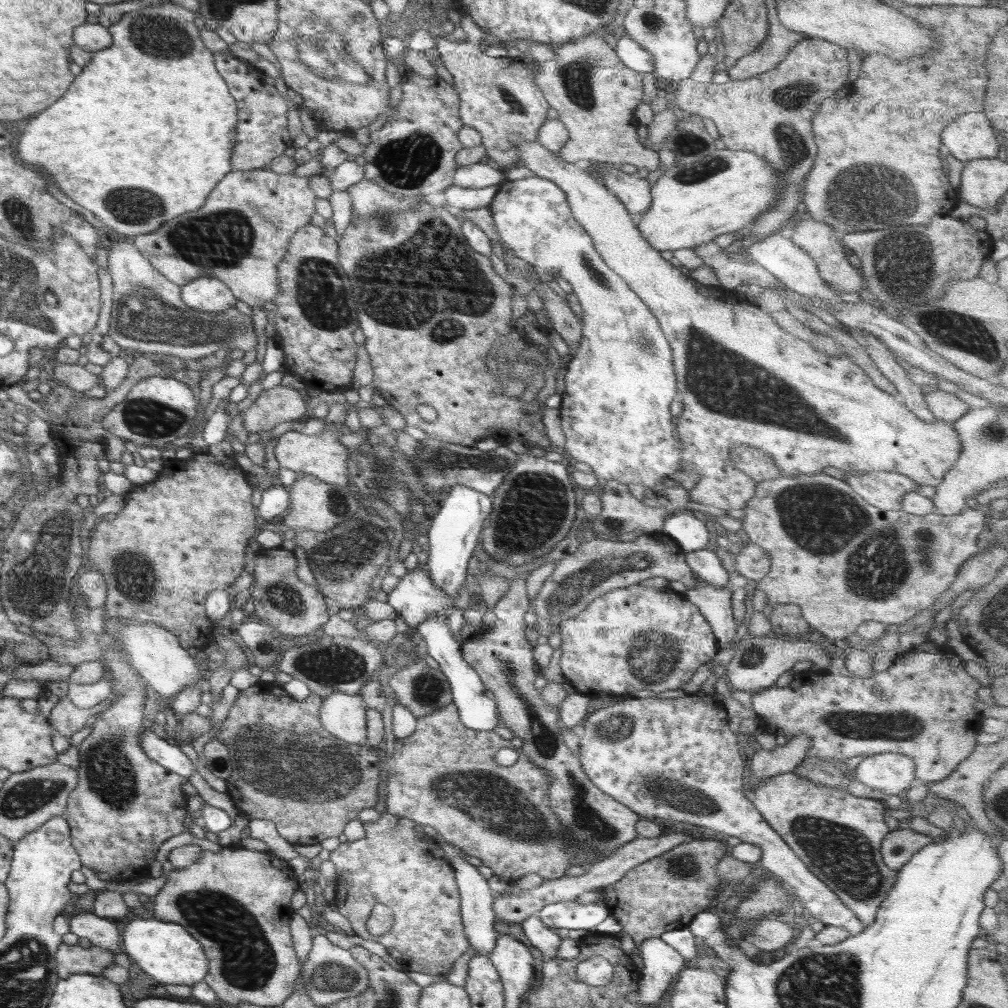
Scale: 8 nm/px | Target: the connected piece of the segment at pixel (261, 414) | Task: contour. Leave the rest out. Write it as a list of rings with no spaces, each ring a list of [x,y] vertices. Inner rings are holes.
[[[277,385],[262,391],[252,406],[242,412],[242,421],[249,433],[271,432],[281,423],[303,420],[308,415],[307,398],[302,392]]]

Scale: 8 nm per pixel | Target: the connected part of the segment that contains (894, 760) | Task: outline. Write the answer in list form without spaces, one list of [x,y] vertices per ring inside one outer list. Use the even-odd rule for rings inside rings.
[[[898,753],[869,755],[855,769],[854,778],[872,790],[903,795],[915,783],[912,758]]]

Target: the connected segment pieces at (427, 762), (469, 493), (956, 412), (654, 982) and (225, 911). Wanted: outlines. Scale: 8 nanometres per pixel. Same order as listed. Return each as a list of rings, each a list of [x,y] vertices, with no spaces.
[[[454,703],[428,716],[417,717],[416,730],[410,736],[395,738],[394,754],[388,755],[383,746],[379,748],[382,767],[388,772],[386,800],[380,810],[398,818],[412,820],[419,829],[426,825],[432,826],[447,842],[461,848],[465,854],[480,858],[484,866],[492,868],[494,875],[508,884],[514,884],[530,873],[540,875],[544,881],[557,880],[566,876],[566,871],[575,865],[573,862],[576,859],[590,866],[606,858],[608,854],[583,854],[569,843],[566,844],[572,850],[564,852],[562,840],[566,840],[566,826],[560,823],[549,806],[547,790],[552,784],[552,777],[534,765],[522,750],[518,750],[519,758],[512,766],[498,765],[495,757],[501,748],[514,749],[511,740],[504,740],[494,730],[481,731],[464,726]]]
[[[462,483],[451,486],[446,499],[440,502],[440,510],[433,516],[427,536],[430,550],[425,565],[431,574],[432,584],[439,586],[448,596],[457,596],[463,584],[470,581],[466,571],[467,564],[476,554],[474,546],[478,540],[478,532],[490,512],[492,512],[492,497],[469,486],[464,486]]]
[[[942,389],[927,391],[923,397],[932,416],[942,421],[958,421],[970,410],[954,393],[944,392]]]
[[[660,937],[646,938],[641,942],[640,952],[644,966],[636,993],[628,993],[627,1000],[644,1006],[656,1006],[664,992],[670,988],[674,974],[687,967],[687,955],[680,954]]]
[[[239,845],[222,847],[219,852],[204,851],[194,864],[170,872],[166,884],[153,896],[153,916],[180,924],[203,945],[210,962],[204,982],[214,990],[217,998],[228,1004],[247,1002],[263,1007],[280,1006],[294,992],[294,981],[301,969],[290,928],[295,913],[290,899],[300,889],[297,878],[290,864],[270,850],[260,852]]]

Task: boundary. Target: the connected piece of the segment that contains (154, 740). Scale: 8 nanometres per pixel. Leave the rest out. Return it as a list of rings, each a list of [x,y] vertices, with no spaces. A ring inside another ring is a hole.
[[[144,726],[140,746],[156,763],[186,780],[196,771],[194,763],[182,752],[178,744],[168,744],[166,740],[156,736],[152,727]]]

